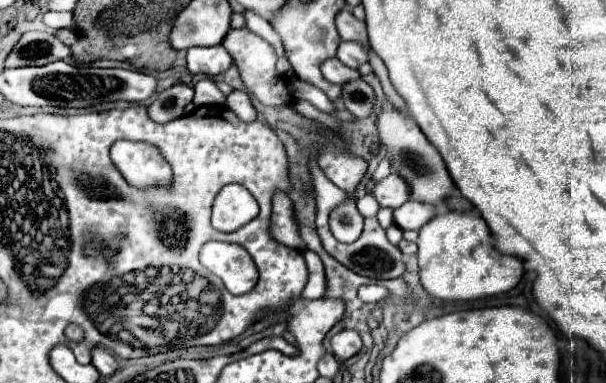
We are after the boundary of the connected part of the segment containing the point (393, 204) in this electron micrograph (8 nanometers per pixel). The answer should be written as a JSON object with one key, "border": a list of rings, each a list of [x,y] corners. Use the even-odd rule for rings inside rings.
{"border":[[[393,171],[389,177],[385,177],[383,181],[379,181],[375,185],[373,195],[377,197],[381,207],[397,209],[397,207],[401,207],[403,203],[407,203],[411,199],[411,189],[409,189],[409,183]]]}

